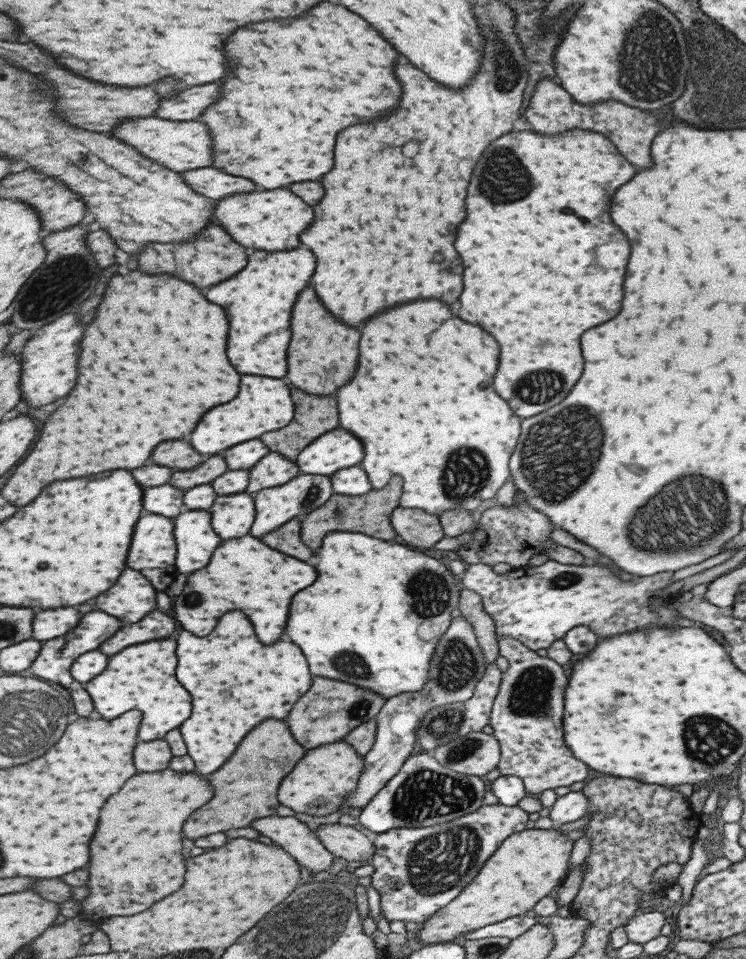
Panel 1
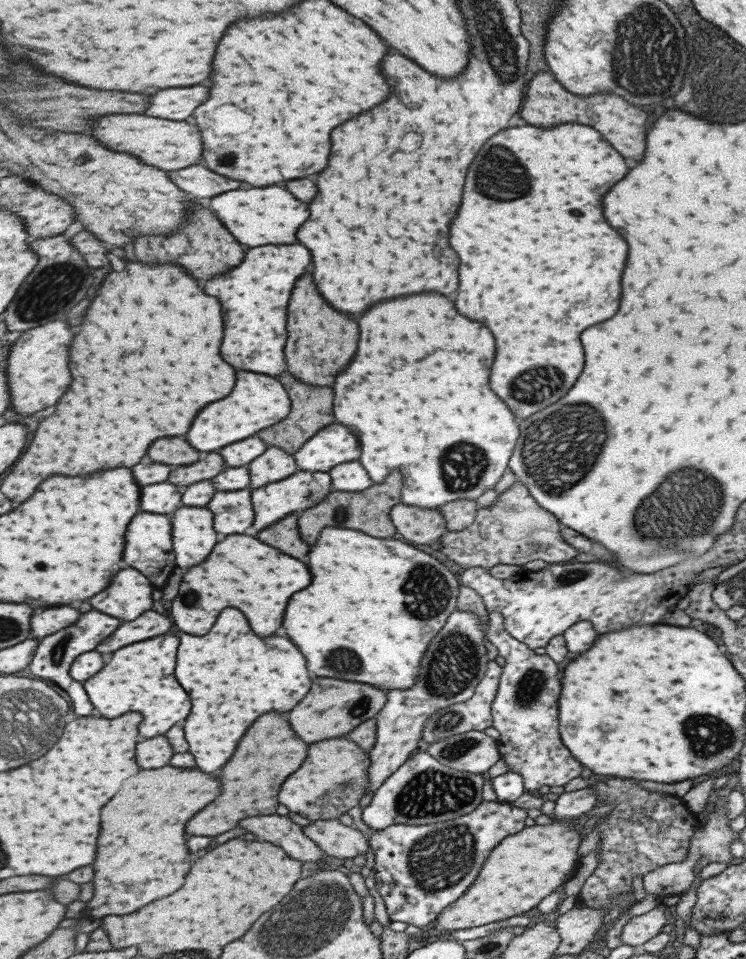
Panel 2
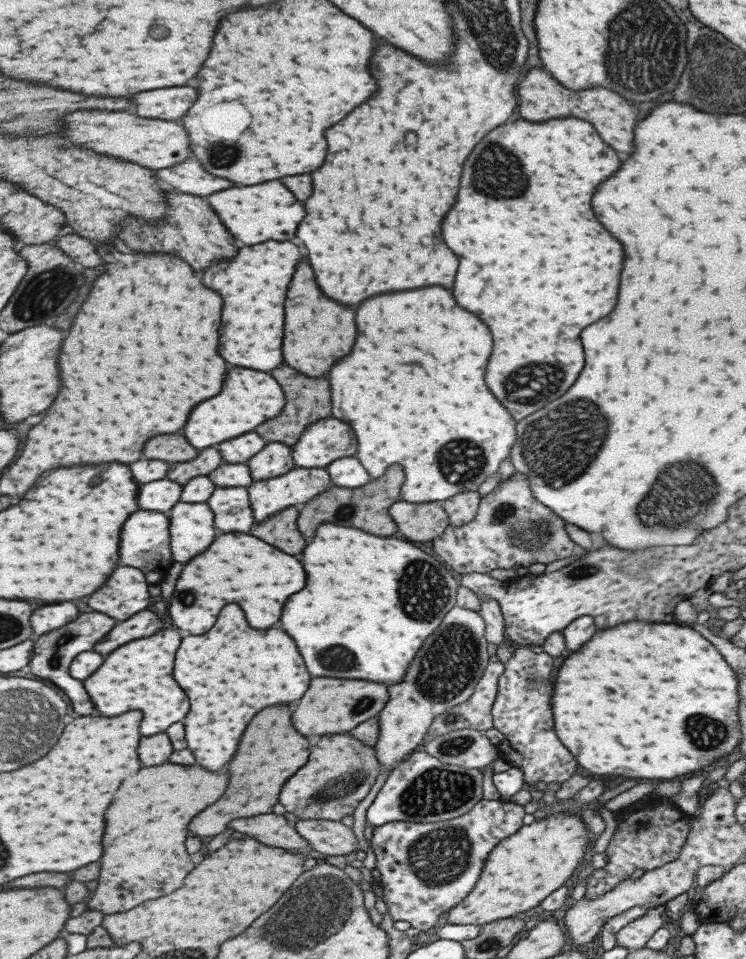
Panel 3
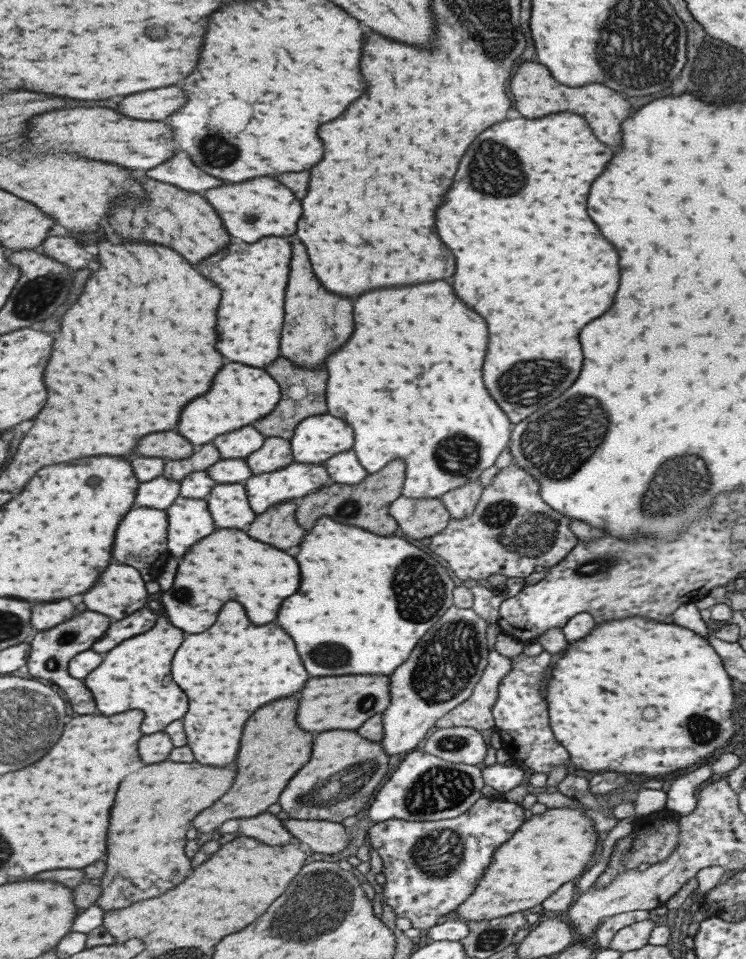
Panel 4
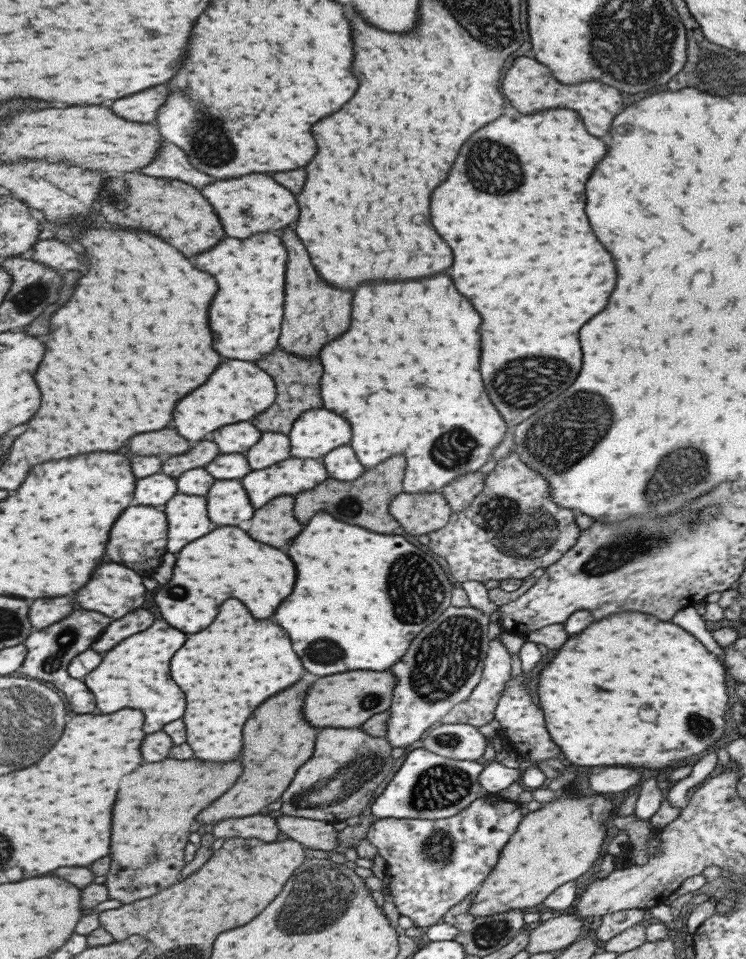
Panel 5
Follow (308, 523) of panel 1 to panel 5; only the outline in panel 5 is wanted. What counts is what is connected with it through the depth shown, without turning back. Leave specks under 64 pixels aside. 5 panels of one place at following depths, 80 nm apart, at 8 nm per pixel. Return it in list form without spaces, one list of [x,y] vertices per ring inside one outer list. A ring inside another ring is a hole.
[[[401,454],[389,456],[376,464],[375,467],[364,468],[364,471],[351,482],[342,482],[334,478],[327,478],[309,490],[299,492],[294,496],[293,514],[297,520],[305,524],[309,516],[317,511],[331,514],[335,520],[357,524],[361,528],[369,528],[371,532],[393,532],[400,524],[388,513],[390,500],[403,490],[405,459]]]

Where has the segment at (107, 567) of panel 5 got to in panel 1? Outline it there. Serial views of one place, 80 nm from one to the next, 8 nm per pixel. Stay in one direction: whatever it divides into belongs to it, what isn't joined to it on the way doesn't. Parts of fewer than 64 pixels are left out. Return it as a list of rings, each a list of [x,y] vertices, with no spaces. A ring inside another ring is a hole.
[[[125,568],[117,582],[95,598],[95,608],[123,622],[137,622],[155,608],[155,590],[139,572]]]

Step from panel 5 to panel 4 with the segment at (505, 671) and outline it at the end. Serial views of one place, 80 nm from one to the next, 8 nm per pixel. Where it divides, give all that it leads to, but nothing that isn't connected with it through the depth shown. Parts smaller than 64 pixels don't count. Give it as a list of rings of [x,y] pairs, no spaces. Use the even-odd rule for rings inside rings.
[[[494,649],[488,652],[486,666],[472,694],[438,719],[435,728],[469,727],[478,731],[493,728],[492,709],[501,679],[511,669],[510,660]]]

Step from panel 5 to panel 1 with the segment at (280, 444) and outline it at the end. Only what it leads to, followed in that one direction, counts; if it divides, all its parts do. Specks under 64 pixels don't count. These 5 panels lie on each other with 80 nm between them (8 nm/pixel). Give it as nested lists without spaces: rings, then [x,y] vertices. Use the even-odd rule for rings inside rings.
[[[267,452],[248,471],[245,492],[253,495],[256,490],[277,486],[299,474],[298,466],[276,452]]]

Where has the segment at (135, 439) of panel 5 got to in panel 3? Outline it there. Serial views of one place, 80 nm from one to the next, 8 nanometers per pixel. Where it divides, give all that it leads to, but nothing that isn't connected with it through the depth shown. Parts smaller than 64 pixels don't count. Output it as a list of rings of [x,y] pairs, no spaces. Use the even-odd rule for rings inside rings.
[[[161,434],[153,436],[143,446],[143,456],[149,460],[165,460],[165,462],[185,462],[197,456],[199,450],[189,446],[181,436]]]

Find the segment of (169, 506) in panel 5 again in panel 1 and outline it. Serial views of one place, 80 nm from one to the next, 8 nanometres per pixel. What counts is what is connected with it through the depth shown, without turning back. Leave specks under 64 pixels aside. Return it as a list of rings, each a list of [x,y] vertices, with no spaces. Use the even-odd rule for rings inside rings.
[[[183,509],[173,522],[175,536],[175,566],[181,574],[191,574],[203,568],[211,552],[219,546],[219,536],[211,530],[209,512]]]

